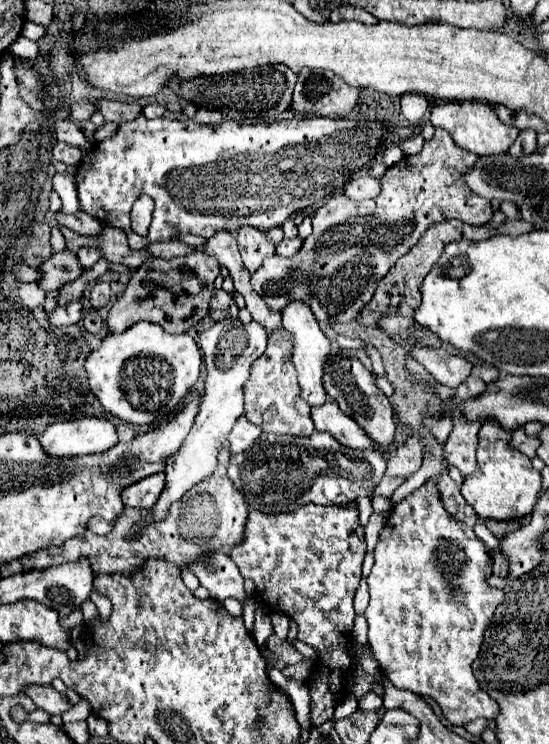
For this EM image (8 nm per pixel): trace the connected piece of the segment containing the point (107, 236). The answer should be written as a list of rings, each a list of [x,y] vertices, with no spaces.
[[[64,228],[62,234],[66,238],[66,250],[72,254],[78,254],[80,248],[100,248],[102,256],[108,262],[118,262],[132,270],[136,270],[144,260],[150,258],[146,250],[132,252],[128,248],[128,240],[126,240],[124,232],[120,232],[120,228],[104,228],[102,234],[98,234],[98,236],[80,236],[80,234],[68,232],[68,228]]]

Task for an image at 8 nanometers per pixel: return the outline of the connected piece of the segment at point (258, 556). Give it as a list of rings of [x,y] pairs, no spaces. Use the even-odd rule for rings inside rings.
[[[306,504],[302,506],[300,510],[296,512],[288,512],[288,514],[264,514],[260,510],[250,510],[248,512],[248,522],[246,522],[246,530],[244,530],[244,540],[234,546],[230,550],[230,558],[234,560],[234,564],[240,568],[240,574],[244,578],[250,578],[254,580],[256,584],[256,596],[258,600],[272,612],[282,612],[286,614],[290,620],[294,618],[294,622],[298,624],[298,640],[312,646],[316,652],[318,652],[318,666],[322,670],[318,670],[310,680],[308,680],[308,688],[310,688],[310,722],[312,726],[320,726],[328,720],[332,720],[334,716],[334,708],[336,704],[344,698],[344,686],[348,682],[348,678],[352,676],[352,666],[354,666],[354,656],[350,654],[350,648],[352,648],[352,626],[354,626],[354,592],[360,584],[360,576],[362,576],[362,560],[364,560],[364,554],[366,554],[366,542],[364,542],[364,526],[360,526],[358,522],[358,510],[356,508],[350,508],[350,506],[316,506],[316,504]]]

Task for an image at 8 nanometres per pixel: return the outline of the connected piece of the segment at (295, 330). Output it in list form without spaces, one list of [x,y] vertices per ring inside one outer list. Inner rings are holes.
[[[292,302],[292,304],[288,304],[288,308],[282,310],[282,324],[294,336],[294,356],[292,356],[292,360],[294,360],[296,372],[298,372],[300,396],[302,396],[302,400],[308,402],[308,406],[322,406],[326,402],[324,388],[322,388],[322,376],[324,376],[324,360],[330,352],[330,340],[318,328],[318,322],[312,316],[312,310],[304,302]]]

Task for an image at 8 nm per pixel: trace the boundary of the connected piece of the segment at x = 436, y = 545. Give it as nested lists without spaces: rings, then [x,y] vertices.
[[[428,480],[422,488],[418,488],[416,492],[408,494],[396,508],[394,512],[388,516],[386,520],[386,526],[382,528],[380,532],[380,538],[378,538],[378,544],[374,548],[374,566],[372,566],[372,572],[368,576],[368,586],[370,586],[370,604],[364,612],[366,620],[368,620],[368,646],[372,648],[372,654],[374,658],[378,660],[380,664],[380,672],[396,686],[396,688],[402,688],[402,690],[412,690],[416,692],[418,696],[430,696],[438,702],[438,706],[442,708],[444,716],[448,718],[450,724],[456,724],[456,726],[464,726],[466,722],[472,722],[476,718],[486,718],[486,720],[494,720],[496,718],[496,702],[480,688],[480,684],[476,682],[474,674],[472,674],[472,662],[474,658],[478,656],[480,652],[480,644],[482,644],[482,634],[484,630],[488,628],[488,624],[492,622],[492,616],[494,616],[494,610],[496,606],[504,600],[504,592],[498,590],[498,588],[490,588],[486,584],[486,578],[492,576],[492,558],[484,546],[482,540],[476,538],[476,534],[472,532],[472,528],[468,528],[466,524],[462,524],[460,520],[456,520],[452,514],[448,514],[440,502],[440,492],[438,488],[432,488],[432,480]]]

